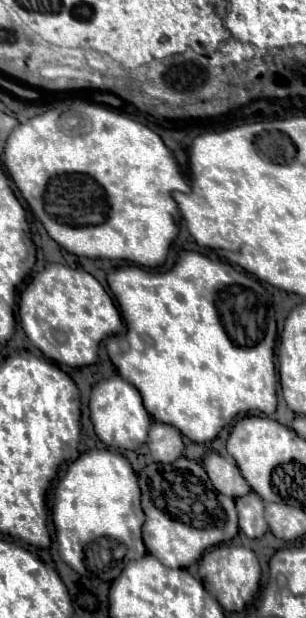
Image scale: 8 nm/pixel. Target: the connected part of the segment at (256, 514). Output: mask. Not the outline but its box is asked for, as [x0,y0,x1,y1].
[236,491,268,539]

